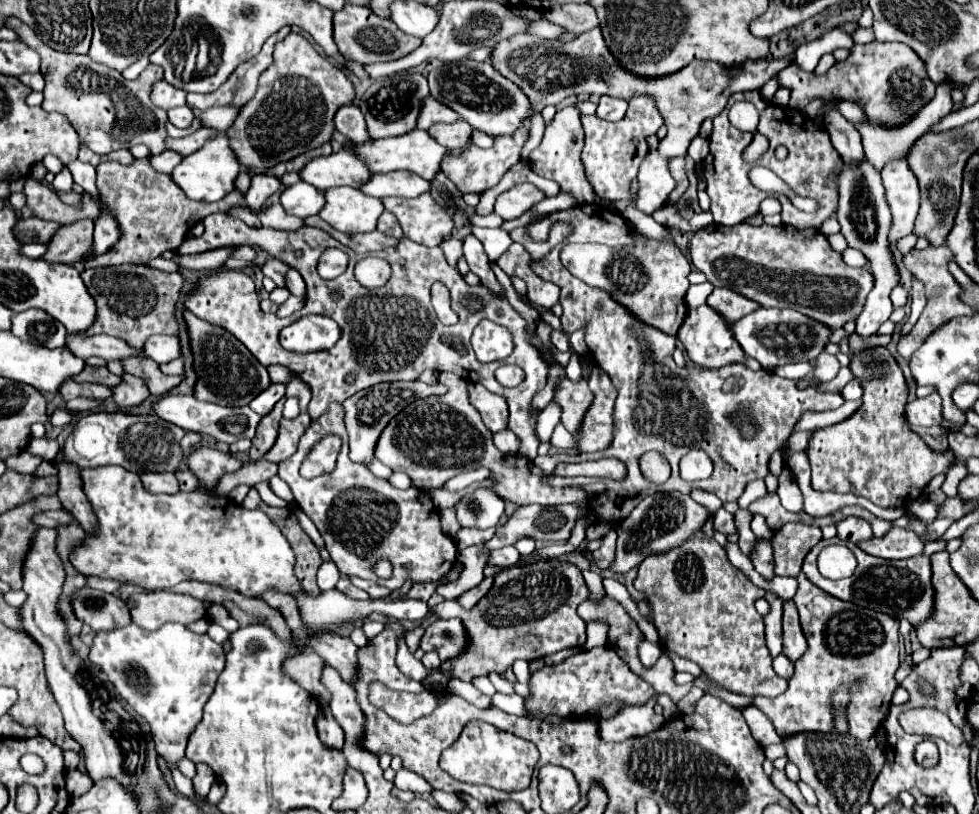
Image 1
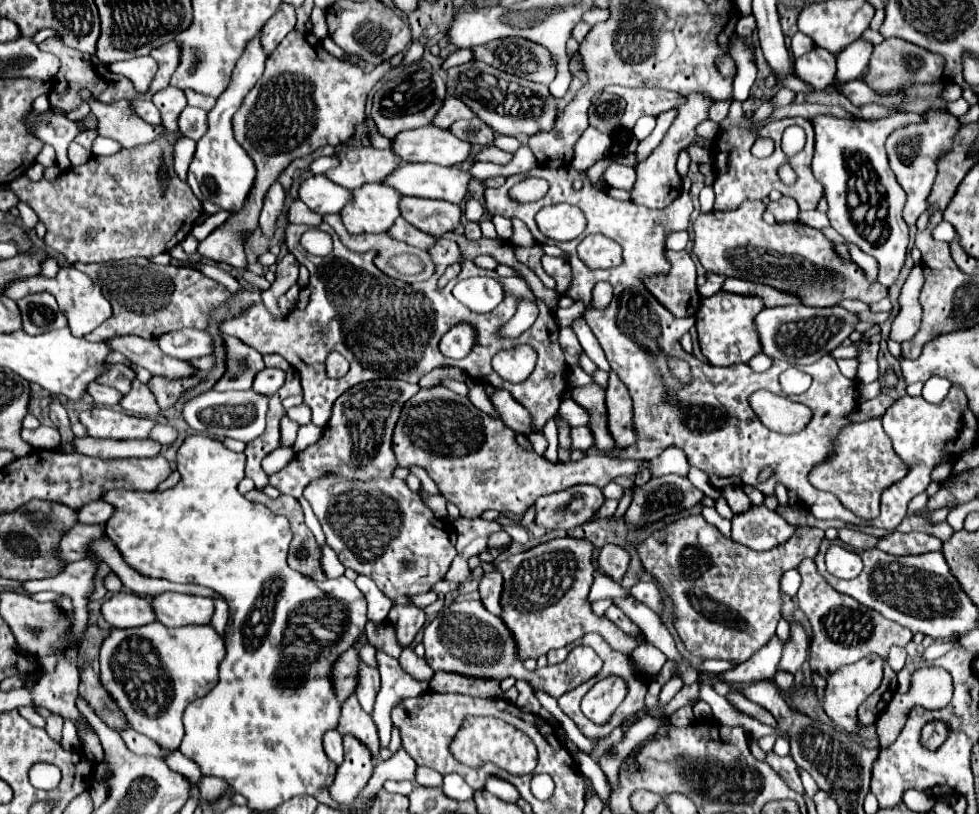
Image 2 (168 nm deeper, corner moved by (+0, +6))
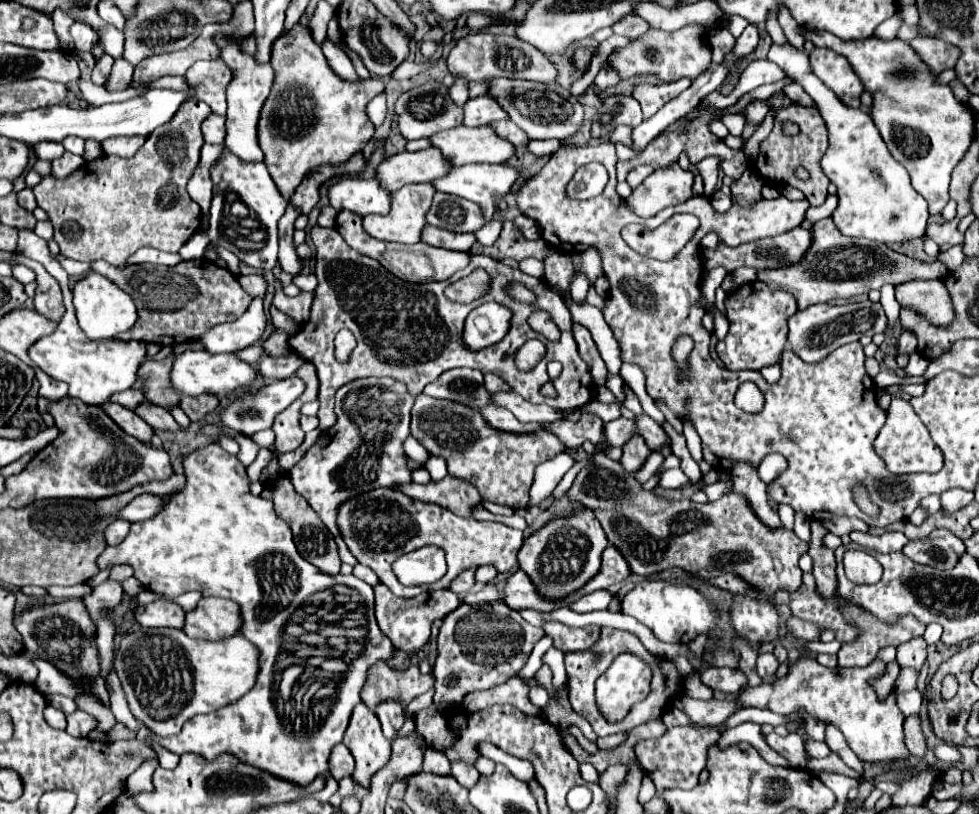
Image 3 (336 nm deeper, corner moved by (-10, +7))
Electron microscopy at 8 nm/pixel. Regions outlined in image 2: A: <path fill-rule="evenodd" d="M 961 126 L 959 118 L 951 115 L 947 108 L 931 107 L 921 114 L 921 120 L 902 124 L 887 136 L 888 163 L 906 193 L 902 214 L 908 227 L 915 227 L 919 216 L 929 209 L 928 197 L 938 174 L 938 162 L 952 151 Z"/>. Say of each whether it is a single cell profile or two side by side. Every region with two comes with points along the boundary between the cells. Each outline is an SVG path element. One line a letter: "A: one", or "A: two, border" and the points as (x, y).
A: one

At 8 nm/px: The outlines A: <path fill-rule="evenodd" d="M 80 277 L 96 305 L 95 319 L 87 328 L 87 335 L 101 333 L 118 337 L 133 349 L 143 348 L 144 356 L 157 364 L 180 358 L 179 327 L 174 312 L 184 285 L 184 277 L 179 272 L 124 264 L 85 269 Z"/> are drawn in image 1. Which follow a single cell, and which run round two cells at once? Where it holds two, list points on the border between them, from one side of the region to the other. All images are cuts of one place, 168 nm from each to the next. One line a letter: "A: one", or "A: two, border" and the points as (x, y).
A: two, border (176, 336), (153, 333), (142, 343), (142, 347)

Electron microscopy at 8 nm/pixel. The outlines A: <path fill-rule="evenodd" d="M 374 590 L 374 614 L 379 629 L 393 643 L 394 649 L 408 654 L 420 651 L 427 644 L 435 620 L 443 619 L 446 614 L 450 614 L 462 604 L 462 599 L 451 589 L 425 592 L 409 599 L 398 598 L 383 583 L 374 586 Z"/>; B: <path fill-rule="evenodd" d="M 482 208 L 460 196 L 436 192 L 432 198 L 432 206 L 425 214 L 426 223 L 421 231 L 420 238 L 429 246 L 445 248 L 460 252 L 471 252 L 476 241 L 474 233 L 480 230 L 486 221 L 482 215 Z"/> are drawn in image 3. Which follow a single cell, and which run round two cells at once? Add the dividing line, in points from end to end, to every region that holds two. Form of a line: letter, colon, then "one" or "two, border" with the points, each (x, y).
A: one
B: two, border (426, 223), (454, 232), (473, 233)

